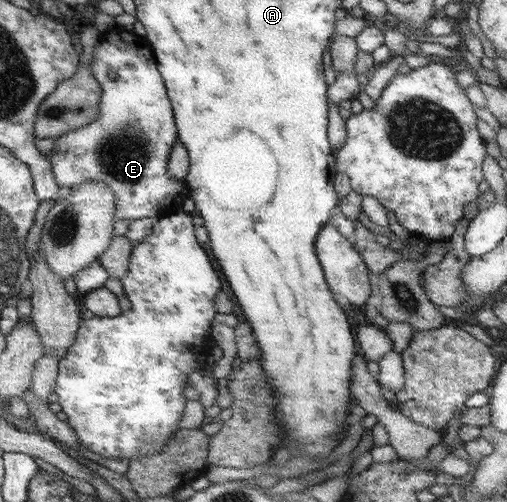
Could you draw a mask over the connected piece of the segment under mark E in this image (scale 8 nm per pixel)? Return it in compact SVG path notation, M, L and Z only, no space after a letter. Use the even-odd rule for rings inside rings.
M114 27L102 34L101 41L93 50L89 67L102 87L99 100L100 114L89 125L55 138L53 156L45 156L52 167L55 183L69 190L81 183L91 183L91 180L103 183L115 198L115 219L119 220L127 219L131 222L143 217L159 219L173 215L175 211L181 211L183 199L189 197L187 185L181 181L171 180L166 170L169 150L178 132L166 86L162 82L157 60L151 53L148 43L131 30ZM109 71L115 73L114 79L107 76Z

